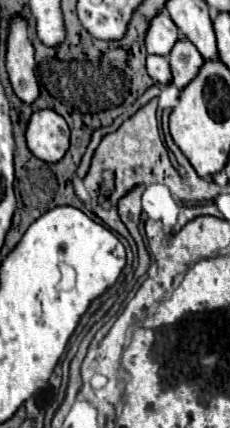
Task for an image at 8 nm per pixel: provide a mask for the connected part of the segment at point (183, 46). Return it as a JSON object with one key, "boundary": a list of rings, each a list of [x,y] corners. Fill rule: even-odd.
{"boundary":[[[184,38],[176,42],[168,60],[170,60],[172,76],[174,76],[172,84],[178,90],[184,90],[196,78],[196,72],[200,72],[200,64],[204,64],[204,60],[202,60],[200,52],[194,48],[194,44]]]}

